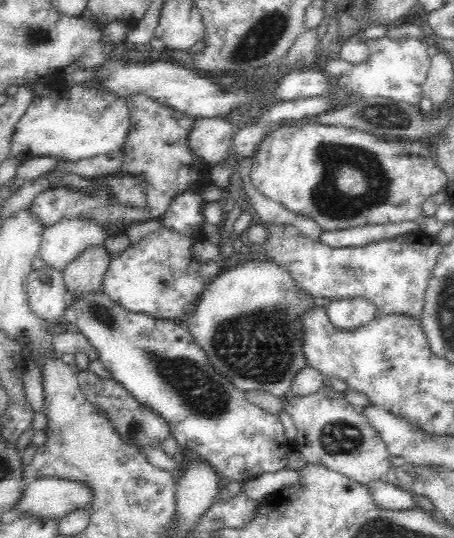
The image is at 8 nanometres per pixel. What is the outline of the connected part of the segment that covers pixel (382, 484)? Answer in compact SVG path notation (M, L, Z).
M378 479L367 484L369 494L378 508L382 510L416 510L418 502L410 490L403 490L384 479Z

